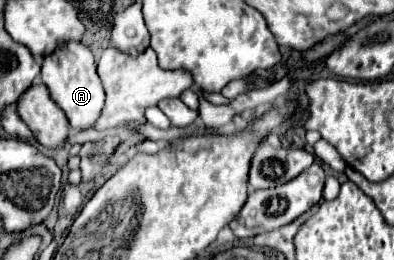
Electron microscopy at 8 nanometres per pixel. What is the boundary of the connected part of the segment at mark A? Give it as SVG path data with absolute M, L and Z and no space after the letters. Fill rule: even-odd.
M77 41L59 45L49 57L45 57L43 69L41 69L41 81L47 85L51 99L65 111L73 129L81 131L81 129L91 129L95 125L103 109L105 93L89 47Z

